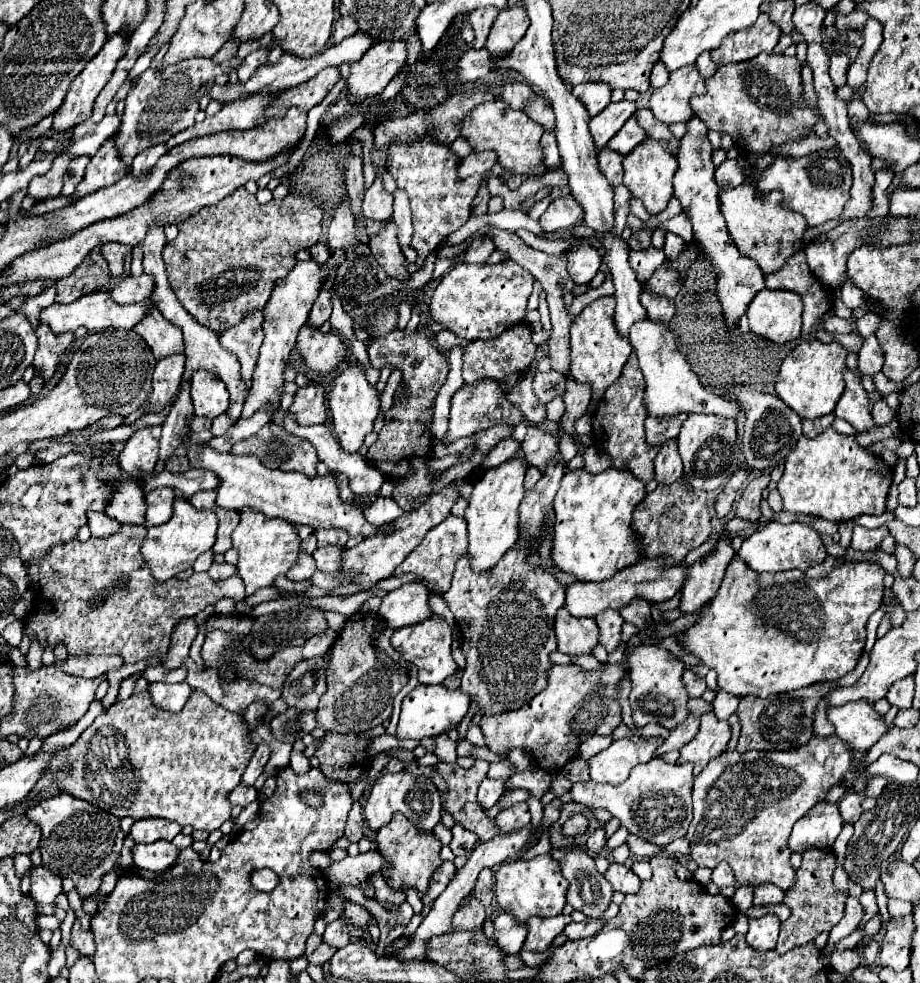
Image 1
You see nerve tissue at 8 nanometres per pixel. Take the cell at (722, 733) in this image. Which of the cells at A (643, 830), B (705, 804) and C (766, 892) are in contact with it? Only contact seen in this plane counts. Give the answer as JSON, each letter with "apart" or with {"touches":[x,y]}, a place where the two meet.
{"A":{"touches":[689,763]},"B":{"touches":[710,760]},"C":"apart"}

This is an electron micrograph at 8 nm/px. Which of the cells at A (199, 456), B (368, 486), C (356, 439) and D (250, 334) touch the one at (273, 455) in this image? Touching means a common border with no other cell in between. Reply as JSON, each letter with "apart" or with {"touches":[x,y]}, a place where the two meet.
{"A":{"touches":[272,468]},"B":{"touches":[303,438]},"C":"apart","D":"apart"}

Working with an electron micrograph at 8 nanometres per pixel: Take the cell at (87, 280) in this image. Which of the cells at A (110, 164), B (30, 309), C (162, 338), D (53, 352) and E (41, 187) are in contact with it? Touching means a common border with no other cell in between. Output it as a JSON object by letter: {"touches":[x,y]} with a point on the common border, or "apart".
{"A":"apart","B":{"touches":[54,292]},"C":"apart","D":"apart","E":"apart"}

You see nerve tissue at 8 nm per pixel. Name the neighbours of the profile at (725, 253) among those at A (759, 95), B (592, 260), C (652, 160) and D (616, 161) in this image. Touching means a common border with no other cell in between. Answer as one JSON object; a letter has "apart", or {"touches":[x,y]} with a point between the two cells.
{"A":{"touches":[702,121]},"B":"apart","C":{"touches":[674,175]},"D":"apart"}

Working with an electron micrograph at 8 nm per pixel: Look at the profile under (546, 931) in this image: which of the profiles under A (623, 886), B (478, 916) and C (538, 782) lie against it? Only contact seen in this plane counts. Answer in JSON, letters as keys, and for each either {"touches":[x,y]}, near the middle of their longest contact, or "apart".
{"A":"apart","B":"apart","C":"apart"}

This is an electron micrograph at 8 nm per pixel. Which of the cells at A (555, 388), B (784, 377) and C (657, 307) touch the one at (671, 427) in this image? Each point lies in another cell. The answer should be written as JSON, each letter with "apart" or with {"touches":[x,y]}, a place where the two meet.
{"A":"apart","B":"apart","C":"apart"}

